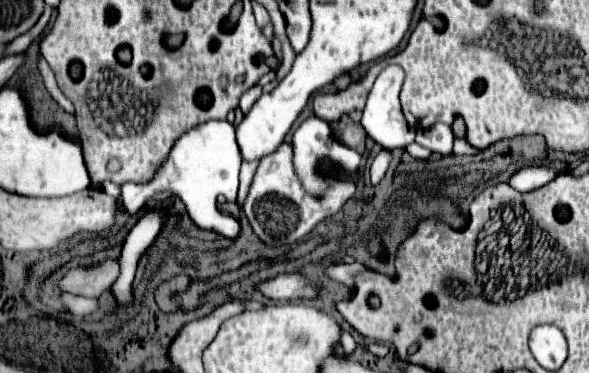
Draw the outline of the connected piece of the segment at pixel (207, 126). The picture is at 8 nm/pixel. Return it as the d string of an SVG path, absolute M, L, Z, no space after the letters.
M205 122L183 134L175 146L167 162L159 168L159 174L147 184L123 184L121 198L129 214L139 212L155 192L169 190L181 202L185 202L187 212L191 214L191 222L203 230L215 230L227 238L237 238L239 222L231 216L225 216L217 210L217 196L227 194L227 201L237 201L239 188L239 144L235 142L235 128L229 122Z

